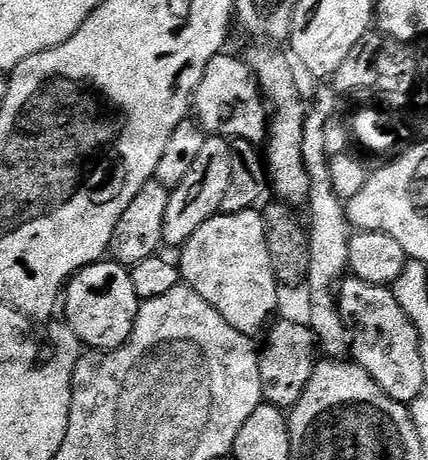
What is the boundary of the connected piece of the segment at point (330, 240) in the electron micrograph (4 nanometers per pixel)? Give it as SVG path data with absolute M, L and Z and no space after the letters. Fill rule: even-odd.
M322 83L305 108L302 157L306 173L310 177L308 210L308 240L310 241L310 269L307 270L308 316L306 322L315 333L319 352L328 359L345 359L351 354L352 338L341 319L338 284L347 274L349 263L349 241L352 227L348 221L347 208L343 200L334 193L331 184L329 161L326 153L325 127L335 116L338 94L331 84Z

